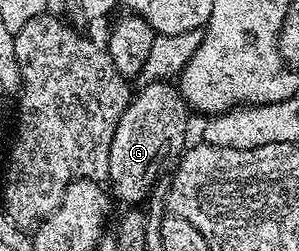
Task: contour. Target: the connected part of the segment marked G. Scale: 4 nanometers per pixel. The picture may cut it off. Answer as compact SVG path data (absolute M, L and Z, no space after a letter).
M156 81L156 82L149 82L145 83L142 86L142 90L139 92L139 90L133 95L133 98L131 102L129 102L127 106L126 112L122 114L122 116L119 118L118 126L115 129L114 132L114 138L111 140L111 146L110 146L110 161L109 161L109 167L108 167L108 176L107 176L107 183L111 192L111 195L116 199L116 197L124 202L123 205L126 206L136 206L140 203L143 203L144 201L147 201L149 194L151 193L153 187L155 184L159 181L160 175L159 172L163 168L166 160L170 160L173 158L173 160L179 159L184 151L187 149L188 143L186 143L186 138L188 136L188 114L190 115L187 102L185 102L184 98L181 96L179 89L169 81Z

